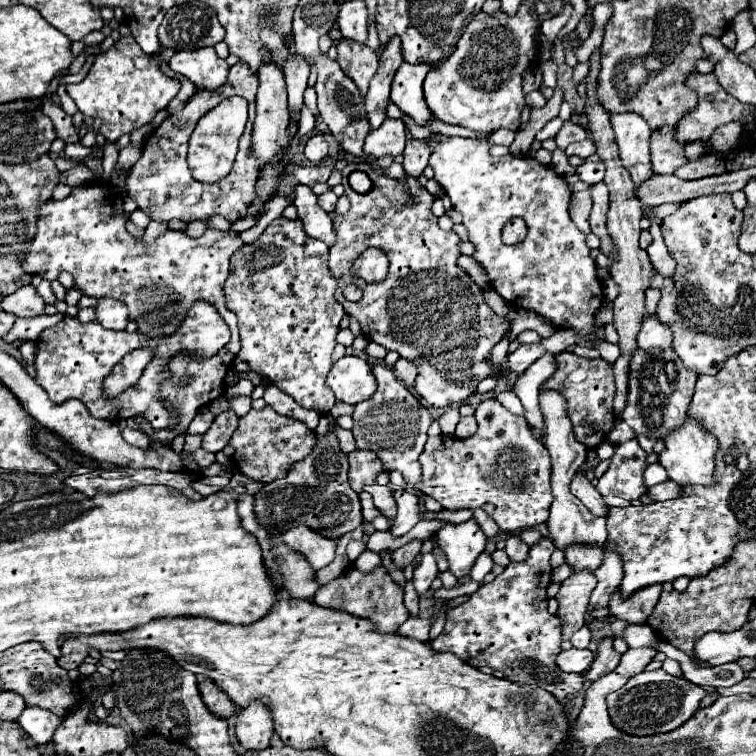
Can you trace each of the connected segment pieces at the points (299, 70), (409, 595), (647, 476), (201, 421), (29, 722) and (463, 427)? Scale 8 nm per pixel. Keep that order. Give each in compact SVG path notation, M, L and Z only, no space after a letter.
M290 40L290 56L286 60L284 66L284 80L286 80L286 90L288 90L288 112L290 112L290 120L298 122L300 120L300 112L304 108L304 90L306 90L306 80L310 74L310 66L300 58L294 56L294 46Z
M410 582L404 588L404 606L410 612L410 616L418 616L418 596L416 596L416 590Z
M659 462L649 464L643 474L643 481L647 488L664 482L667 479L668 475L666 473L666 470L662 467Z
M204 406L204 408L200 408L200 412L194 416L194 420L190 422L188 432L190 432L190 434L202 434L202 432L206 432L206 430L210 428L212 420L214 420L214 414Z
M32 706L32 708L24 708L22 716L18 718L18 724L30 734L30 738L36 744L46 744L52 740L54 732L62 724L62 720L64 718L60 718L58 714L52 714L46 708Z
M464 416L464 418L460 418L454 436L456 436L456 438L470 438L470 436L476 432L476 428L478 428L476 418L474 418L474 416Z

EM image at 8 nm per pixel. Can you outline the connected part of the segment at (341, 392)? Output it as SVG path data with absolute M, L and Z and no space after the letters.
M360 356L340 358L332 366L326 384L334 390L336 398L346 404L358 404L376 392L372 366Z

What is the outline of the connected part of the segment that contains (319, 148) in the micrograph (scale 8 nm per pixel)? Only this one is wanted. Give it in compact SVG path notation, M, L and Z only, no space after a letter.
M316 134L312 136L306 146L304 146L304 156L310 160L310 162L320 162L328 156L328 140L324 134Z

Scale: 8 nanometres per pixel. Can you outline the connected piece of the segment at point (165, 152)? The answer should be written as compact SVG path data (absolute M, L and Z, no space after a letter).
M238 62L230 68L228 80L218 90L200 90L196 92L184 106L182 112L168 116L160 128L156 128L144 142L140 160L130 168L126 176L126 188L128 196L138 202L138 208L146 212L156 222L170 222L170 220L208 220L210 216L224 216L228 222L236 222L238 218L246 216L250 204L256 196L256 180L260 176L260 168L256 160L250 156L250 130L252 120L248 120L246 132L240 142L240 154L236 156L232 172L216 182L216 184L202 184L192 178L188 164L186 164L186 152L188 152L188 140L194 130L194 124L206 114L210 108L214 108L218 102L230 96L242 96L250 104L250 116L254 116L254 96L258 88L258 76L248 70L244 62Z

